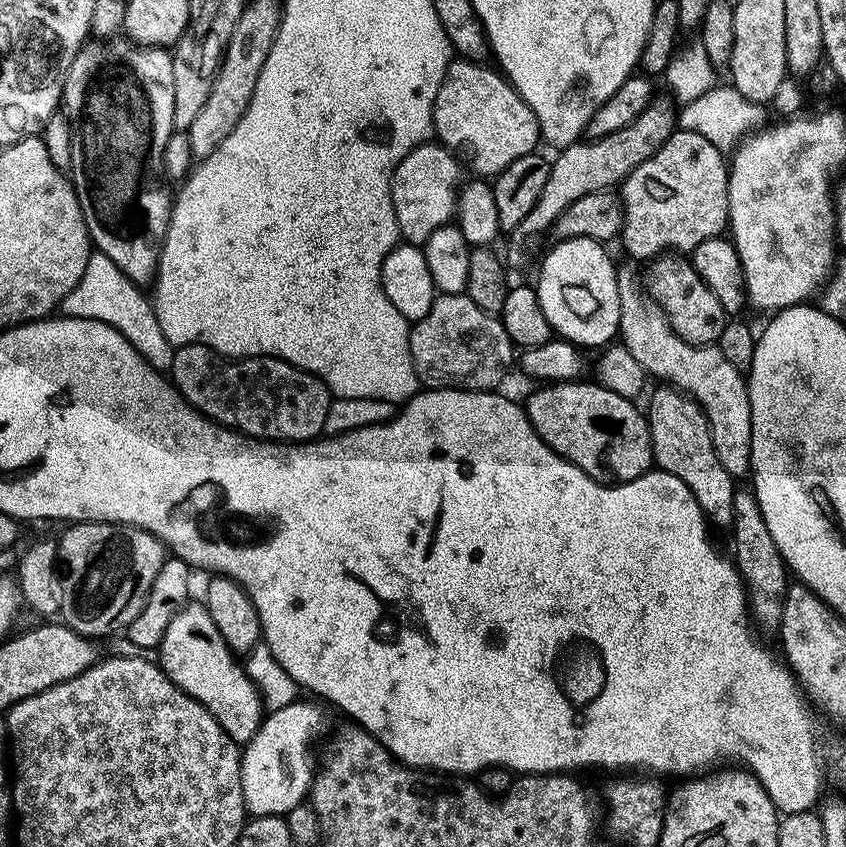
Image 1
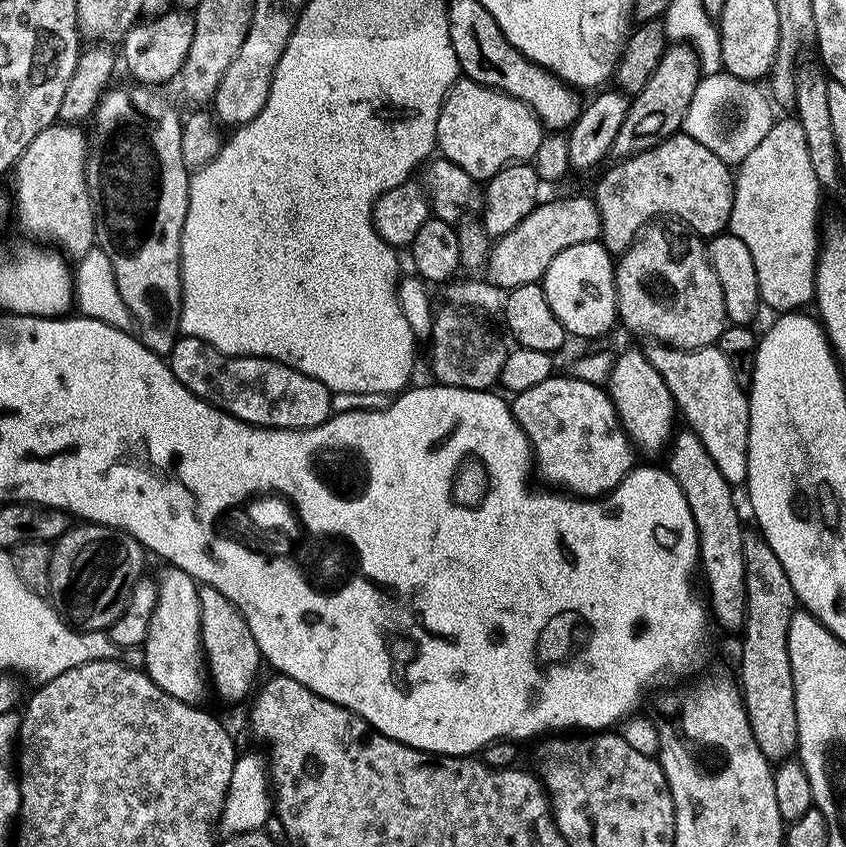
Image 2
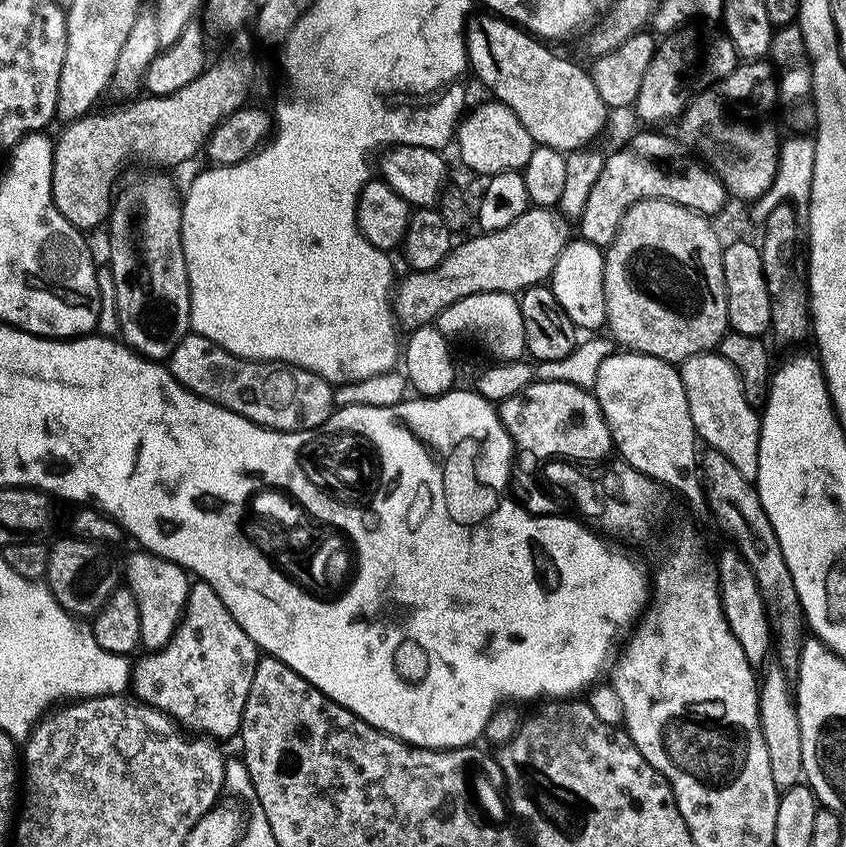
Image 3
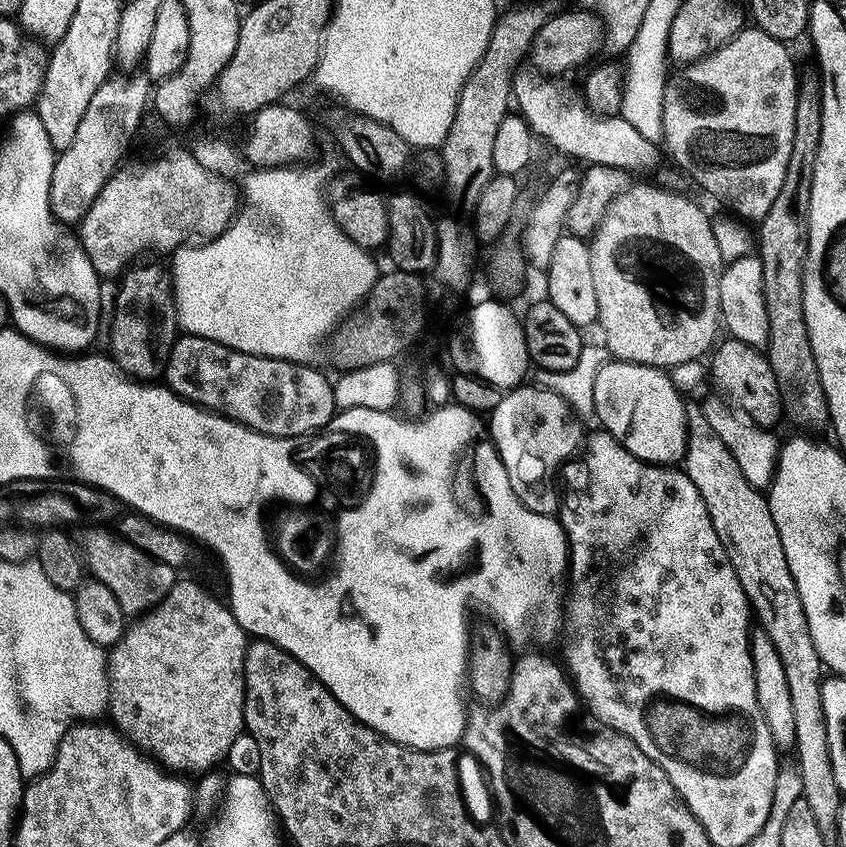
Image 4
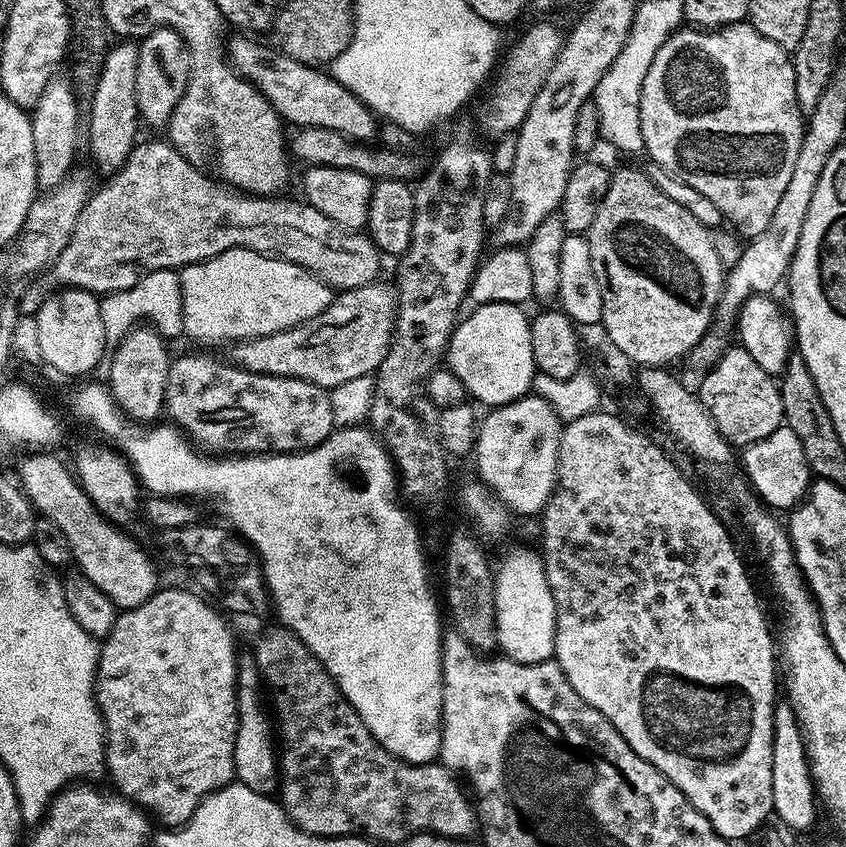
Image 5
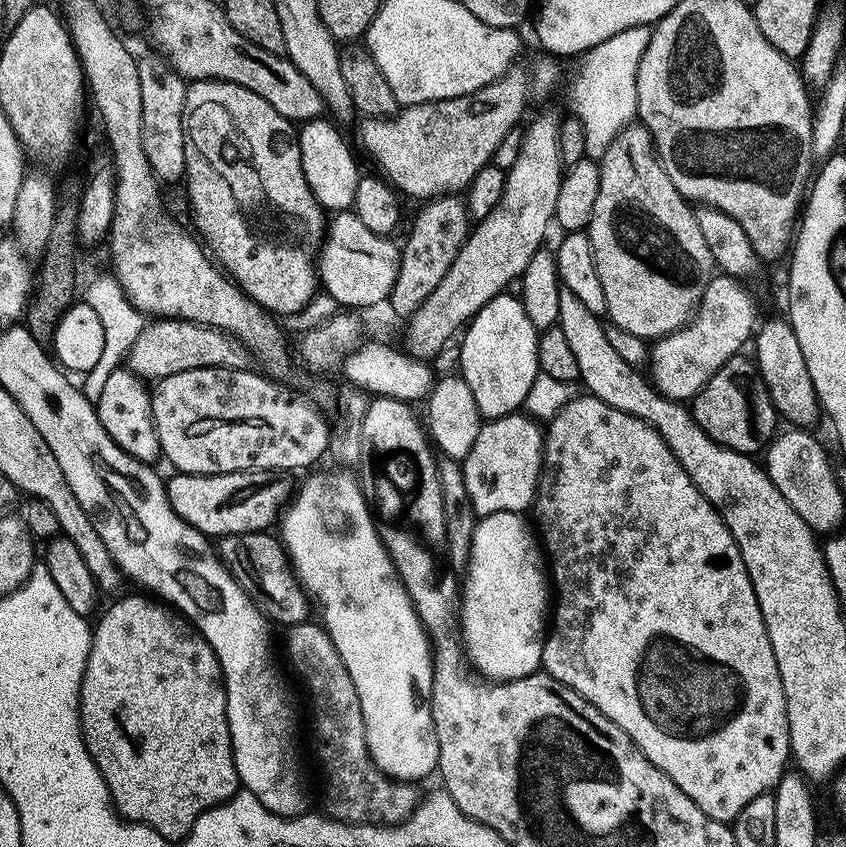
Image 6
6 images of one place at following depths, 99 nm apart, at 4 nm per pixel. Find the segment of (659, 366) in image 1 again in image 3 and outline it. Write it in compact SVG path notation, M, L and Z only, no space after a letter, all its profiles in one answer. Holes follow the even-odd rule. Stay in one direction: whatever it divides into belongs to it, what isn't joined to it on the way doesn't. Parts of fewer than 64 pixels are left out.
M701 354L692 356L679 365L681 380L689 402L691 417L696 427L696 435L701 441L708 443L713 452L722 454L742 478L755 481L756 472L752 466L758 466L758 442L760 441L760 418L753 401L744 395L744 385L740 383L740 375L726 357L719 354Z

